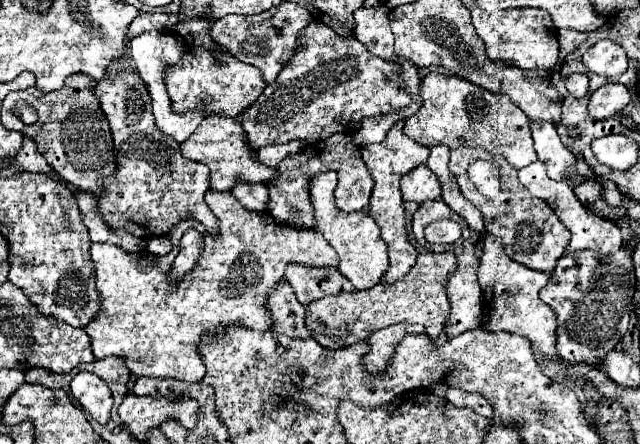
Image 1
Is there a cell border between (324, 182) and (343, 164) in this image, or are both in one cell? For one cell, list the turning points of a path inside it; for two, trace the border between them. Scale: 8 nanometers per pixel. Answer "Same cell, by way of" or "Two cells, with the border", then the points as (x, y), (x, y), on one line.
Two cells, with the border (314, 228), (314, 209), (308, 194), (310, 176), (330, 171), (336, 172), (338, 174), (338, 183), (334, 192), (336, 206), (344, 212), (367, 209)

